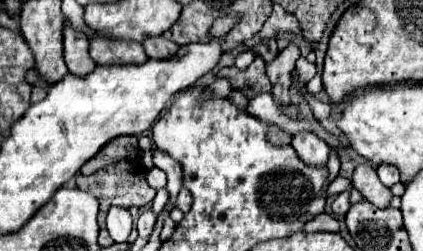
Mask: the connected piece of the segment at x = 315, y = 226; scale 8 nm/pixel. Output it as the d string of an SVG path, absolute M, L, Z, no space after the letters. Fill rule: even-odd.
M322 212L322 214L318 214L316 218L310 220L310 222L306 222L304 231L307 233L338 232L338 220L332 218L330 214Z

